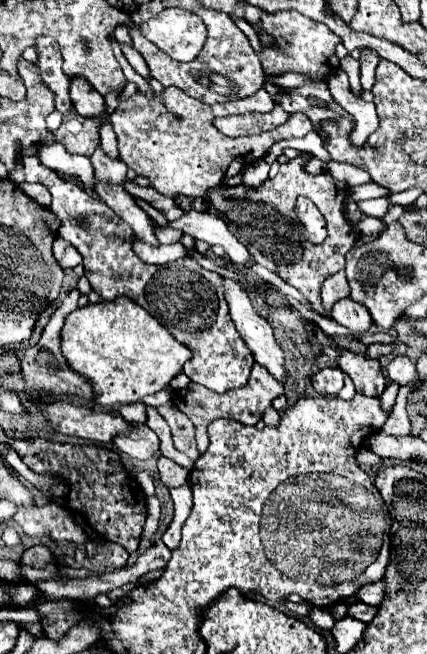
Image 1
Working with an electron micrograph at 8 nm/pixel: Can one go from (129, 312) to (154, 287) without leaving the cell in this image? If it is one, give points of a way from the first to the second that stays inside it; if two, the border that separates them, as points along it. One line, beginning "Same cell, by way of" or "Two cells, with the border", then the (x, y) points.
Two cells, with the border (102, 300), (112, 301), (114, 298), (127, 296), (158, 320), (178, 342), (190, 348), (193, 356), (191, 360), (184, 364), (183, 371)

